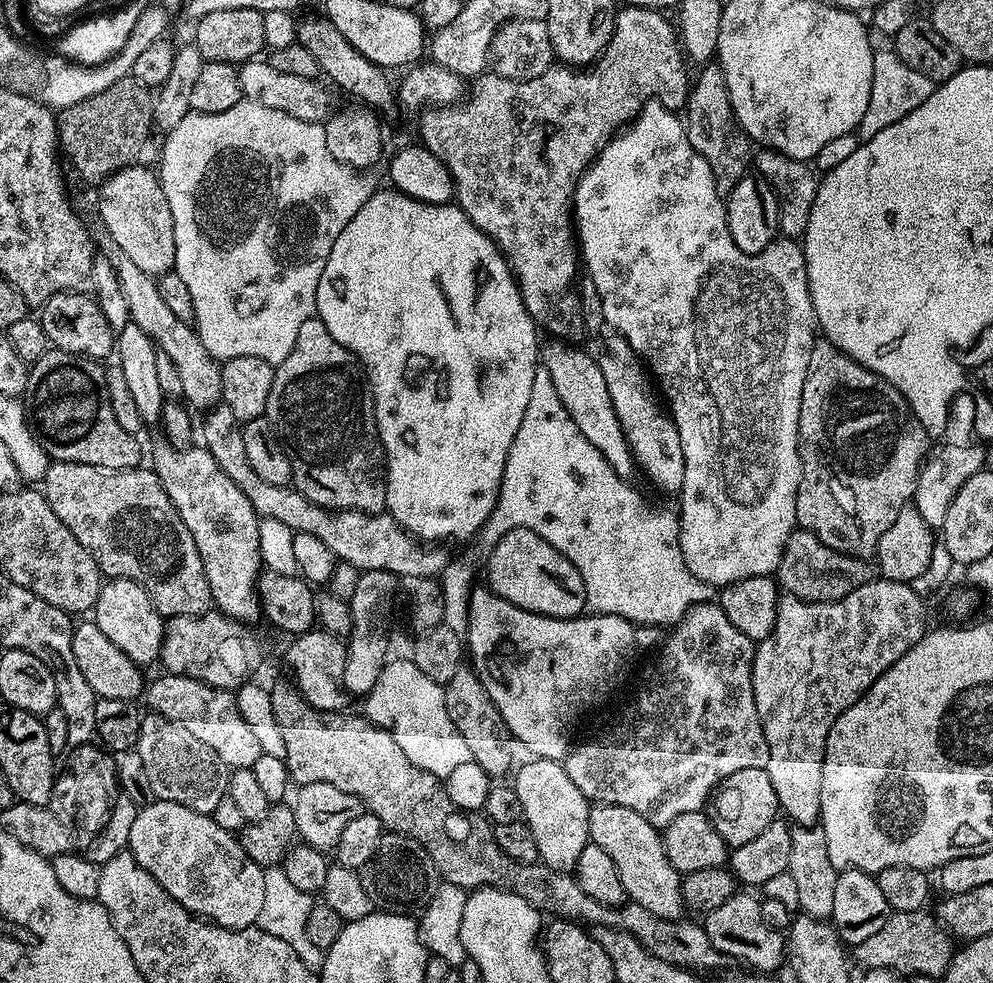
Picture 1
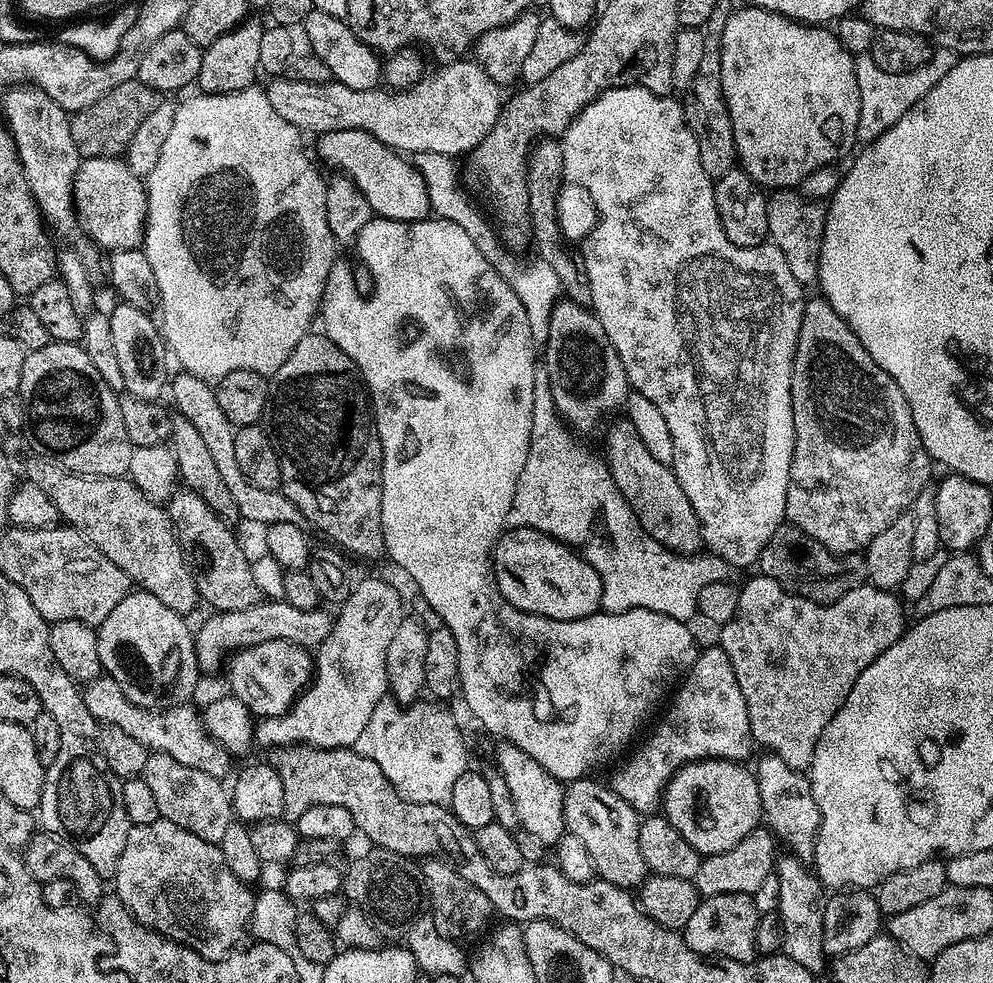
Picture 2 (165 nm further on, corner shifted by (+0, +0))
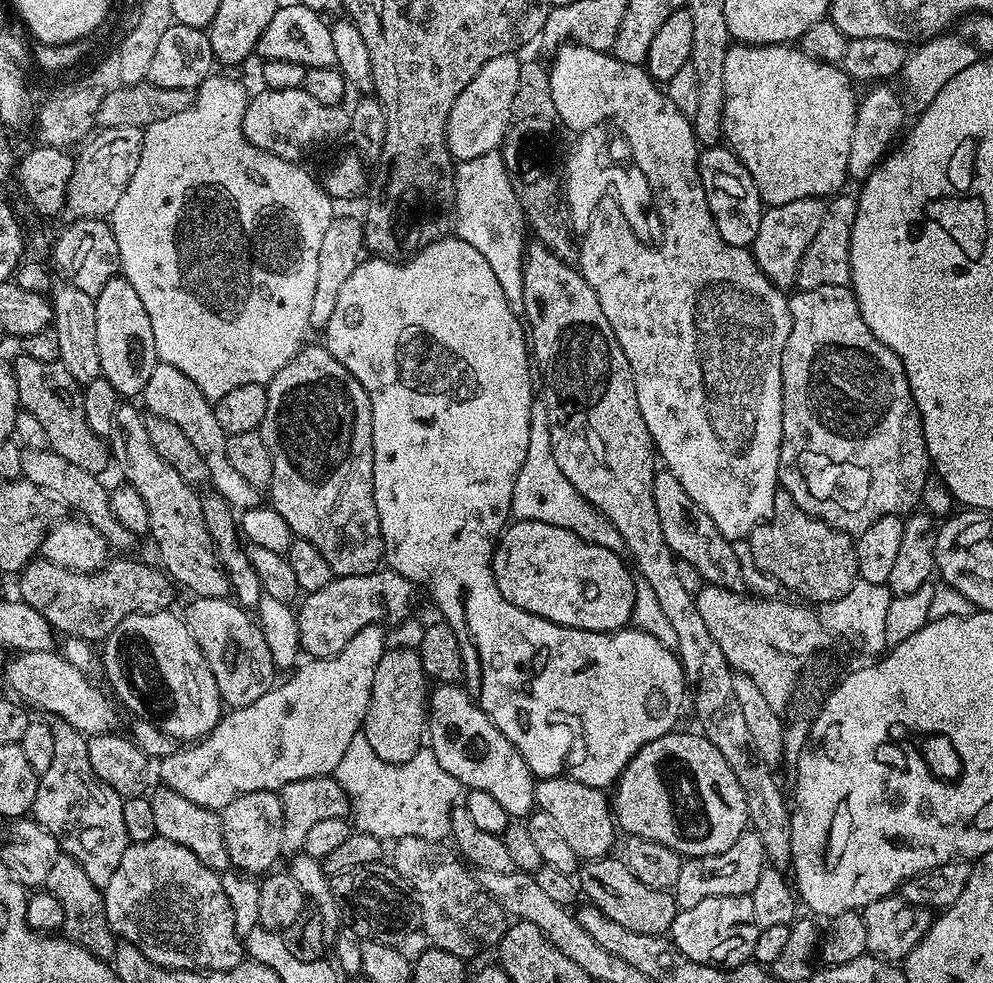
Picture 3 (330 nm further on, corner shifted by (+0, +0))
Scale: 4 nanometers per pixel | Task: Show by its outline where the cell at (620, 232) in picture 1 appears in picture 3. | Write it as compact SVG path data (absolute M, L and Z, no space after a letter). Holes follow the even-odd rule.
M575 42L560 45L551 60L552 64L550 63L548 74L550 94L556 99L554 107L560 109L560 113L564 115L563 127L565 129L573 128L573 133L580 134L594 126L595 120L600 120L601 117L607 115L617 115L620 120L626 122L628 128L638 128L638 124L642 124L640 128L644 128L644 134L648 138L654 138L654 150L658 148L660 166L654 174L656 174L656 178L660 176L658 180L666 186L664 188L666 200L668 200L668 196L674 196L668 202L660 204L660 208L666 208L666 212L668 212L664 216L664 220L668 220L668 244L664 244L664 248L660 248L660 252L648 252L648 246L640 248L640 244L636 244L636 240L632 240L632 236L628 236L628 228L624 228L624 224L618 223L616 218L609 218L609 220L595 218L590 222L589 229L579 241L580 262L578 267L586 278L586 282L590 282L590 286L598 294L598 306L602 306L602 314L606 314L606 322L610 322L610 326L614 330L614 338L618 338L618 346L622 346L622 354L626 354L626 362L630 362L638 394L638 410L642 410L642 418L646 418L646 426L649 434L652 435L652 443L659 459L663 463L664 460L668 463L665 464L667 471L672 472L674 478L678 478L678 482L682 482L682 490L686 490L686 494L690 494L690 498L694 498L694 502L698 502L698 506L702 506L702 510L706 510L706 514L710 514L710 522L714 522L714 526L718 526L718 530L722 530L722 534L727 540L743 541L756 527L772 515L774 498L778 491L780 479L778 462L780 461L780 443L782 442L782 350L786 346L786 338L790 338L790 326L792 325L790 306L788 305L789 297L765 278L748 248L730 246L726 242L722 242L722 238L718 234L718 226L714 226L714 218L706 206L706 190L702 190L700 171L698 170L700 152L696 143L696 135L692 132L692 121L682 114L682 110L678 110L678 106L674 106L674 102L670 102L667 91L658 86L657 81L653 80L641 65L622 62L618 57L607 52L583 48L582 45Z

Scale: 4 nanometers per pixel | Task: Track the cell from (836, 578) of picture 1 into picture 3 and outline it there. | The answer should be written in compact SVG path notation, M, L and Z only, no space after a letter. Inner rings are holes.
M777 491L772 515L747 536L746 542L750 546L750 554L754 554L754 562L758 562L758 570L766 570L766 574L780 583L781 589L789 588L793 597L801 596L796 597L801 601L823 606L845 596L858 582L855 539L847 532L831 528L817 516L806 514L806 510L802 510L802 506L798 506L798 502L794 502L794 498L790 498L786 491Z

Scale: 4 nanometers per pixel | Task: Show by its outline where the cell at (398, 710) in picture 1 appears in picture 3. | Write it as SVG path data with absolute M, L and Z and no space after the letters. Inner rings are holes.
M364 732L354 734L342 760L332 773L349 799L355 829L381 840L422 837L443 841L451 833L452 810L459 801L462 785L439 766L430 748L421 748L402 764L384 762L370 747Z

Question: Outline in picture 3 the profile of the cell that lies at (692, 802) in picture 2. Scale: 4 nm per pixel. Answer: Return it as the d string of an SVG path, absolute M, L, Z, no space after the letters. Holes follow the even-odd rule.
M673 730L662 738L654 738L654 742L646 742L646 746L642 746L642 750L638 750L638 754L634 754L634 758L630 758L630 762L624 767L624 773L614 785L614 819L623 831L625 828L625 833L628 836L641 836L647 840L662 842L662 846L670 846L670 850L680 853L681 857L691 858L718 854L722 850L727 850L728 847L734 846L734 842L738 842L740 835L749 827L746 794L742 794L742 786L738 786L738 778L734 778L734 770L730 770L729 764L726 763L726 758L722 758L722 754L718 754L718 746L711 744L699 731L680 731Z

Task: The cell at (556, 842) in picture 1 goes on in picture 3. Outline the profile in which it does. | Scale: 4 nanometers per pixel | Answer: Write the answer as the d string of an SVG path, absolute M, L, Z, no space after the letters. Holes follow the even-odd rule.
M437 683L428 698L426 732L432 743L430 749L443 770L452 774L465 789L486 790L492 795L502 810L510 818L527 818L536 808L536 781L530 766L526 766L524 755L517 750L490 722L468 693L467 687L460 684Z

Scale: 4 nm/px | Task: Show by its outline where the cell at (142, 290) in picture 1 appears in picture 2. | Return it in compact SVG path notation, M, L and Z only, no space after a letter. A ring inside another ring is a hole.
M17 83L5 92L8 92L4 96L4 116L8 119L6 126L12 141L15 142L32 199L36 201L43 219L49 225L52 223L56 227L58 235L72 240L71 247L76 255L84 261L85 265L92 266L98 248L82 234L76 218L76 209L72 206L74 174L82 159L70 134L72 121L56 101L33 83Z

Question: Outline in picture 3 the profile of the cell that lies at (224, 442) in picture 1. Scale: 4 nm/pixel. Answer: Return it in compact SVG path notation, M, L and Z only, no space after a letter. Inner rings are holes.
M156 363L154 371L150 374L150 382L146 382L144 387L143 400L145 404L143 407L145 409L148 407L147 411L151 415L161 416L174 422L174 426L178 426L182 430L182 434L186 434L186 438L190 438L194 450L198 450L198 454L202 454L202 458L206 462L211 487L219 496L226 498L226 502L231 504L233 509L254 508L261 503L261 489L250 486L250 482L246 482L246 478L240 477L235 472L234 465L226 459L228 433L222 430L222 426L218 422L213 401L206 394L202 394L202 390L198 386L194 386L194 382L190 382L190 378L186 378L186 374L182 374L182 370L178 370L177 365Z

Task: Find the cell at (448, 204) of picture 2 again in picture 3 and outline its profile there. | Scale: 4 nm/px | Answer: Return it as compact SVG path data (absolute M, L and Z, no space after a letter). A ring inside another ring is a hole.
M499 151L482 154L478 158L459 161L454 168L456 174L456 210L454 213L454 232L460 239L470 242L486 263L490 270L494 270L494 278L498 278L498 286L502 286L502 294L506 294L506 302L510 310L514 310L514 318L526 321L526 306L522 298L522 270L524 269L524 249L526 239L526 225L524 211L520 209L518 198L510 186L510 178L506 170L506 162Z

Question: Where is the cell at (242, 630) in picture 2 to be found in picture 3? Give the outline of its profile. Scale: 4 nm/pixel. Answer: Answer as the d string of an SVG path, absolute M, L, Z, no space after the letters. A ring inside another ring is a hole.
M387 566L372 572L369 576L337 576L333 578L326 586L322 586L322 590L307 593L299 601L300 609L298 607L295 609L294 615L300 635L301 649L309 657L325 660L343 650L346 642L350 642L350 638L354 638L354 634L358 634L358 630L362 630L362 626L367 624L384 626L406 619L408 611L412 608L412 591L414 591L412 581L406 579L402 574L393 572Z

